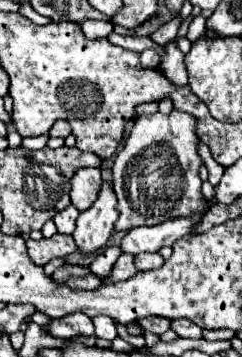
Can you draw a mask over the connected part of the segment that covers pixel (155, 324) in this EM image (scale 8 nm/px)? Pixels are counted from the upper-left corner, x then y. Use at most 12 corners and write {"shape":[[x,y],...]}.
{"shape":[[162,317],[138,319],[144,329],[162,335],[170,321]]}

